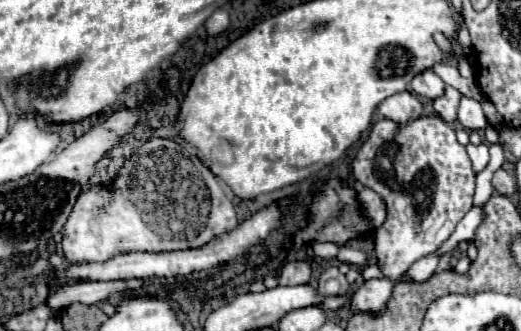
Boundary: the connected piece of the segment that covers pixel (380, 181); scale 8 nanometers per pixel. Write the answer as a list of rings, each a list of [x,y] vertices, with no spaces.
[[[437,115],[419,117],[409,123],[389,119],[373,123],[351,169],[361,185],[383,197],[389,213],[385,223],[375,231],[377,265],[385,277],[365,281],[357,287],[349,305],[355,313],[383,313],[393,287],[405,281],[409,267],[421,257],[437,253],[463,215],[473,207],[475,173],[465,147],[455,137],[455,127]]]

